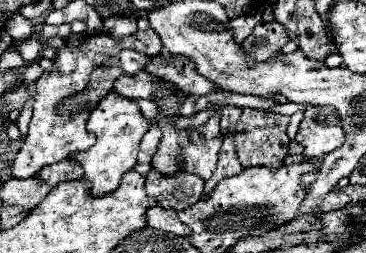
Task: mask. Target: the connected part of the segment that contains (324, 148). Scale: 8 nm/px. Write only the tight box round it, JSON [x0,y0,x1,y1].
[296,107,344,159]

